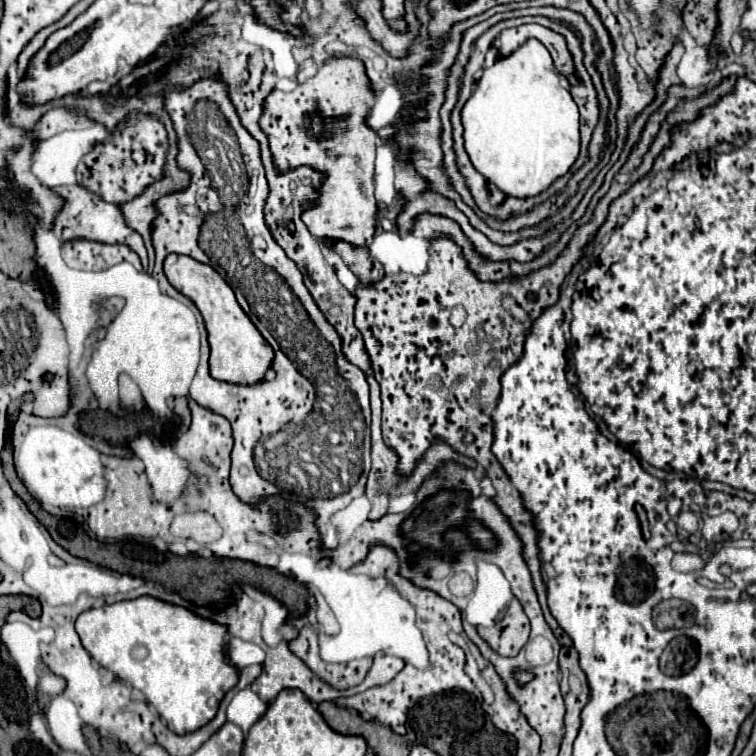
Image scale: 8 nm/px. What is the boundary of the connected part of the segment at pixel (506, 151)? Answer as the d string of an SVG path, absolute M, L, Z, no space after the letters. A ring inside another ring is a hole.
M527 40L519 50L515 50L511 56L507 58L501 58L497 60L491 68L483 70L483 76L481 80L477 82L477 90L473 92L473 96L467 100L463 112L461 112L461 120L463 120L463 128L465 128L465 148L467 148L467 154L473 162L473 166L489 180L493 182L497 188L501 188L507 196L515 196L515 198L527 198L527 196L535 196L535 194L541 194L543 190L547 190L559 176L563 176L571 164L575 162L575 158L579 156L579 110L577 110L577 104L573 102L571 94L567 88L561 86L561 78L557 74L557 70L553 68L553 60L547 52L547 48L539 42L539 40Z

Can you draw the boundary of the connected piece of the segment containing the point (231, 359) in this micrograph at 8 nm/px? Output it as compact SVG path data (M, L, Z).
M173 254L165 260L165 276L169 278L171 286L185 294L203 314L211 344L211 376L215 380L231 384L255 384L257 380L261 380L261 376L265 376L269 364L273 362L273 348L265 342L265 338L257 332L253 322L245 316L229 284L211 266L181 254Z

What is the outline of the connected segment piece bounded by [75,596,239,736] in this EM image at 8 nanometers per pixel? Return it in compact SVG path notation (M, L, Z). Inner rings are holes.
M151 596L105 604L79 614L75 622L83 648L99 666L141 690L175 734L189 734L211 722L225 692L237 686L237 668L227 662L225 626Z

